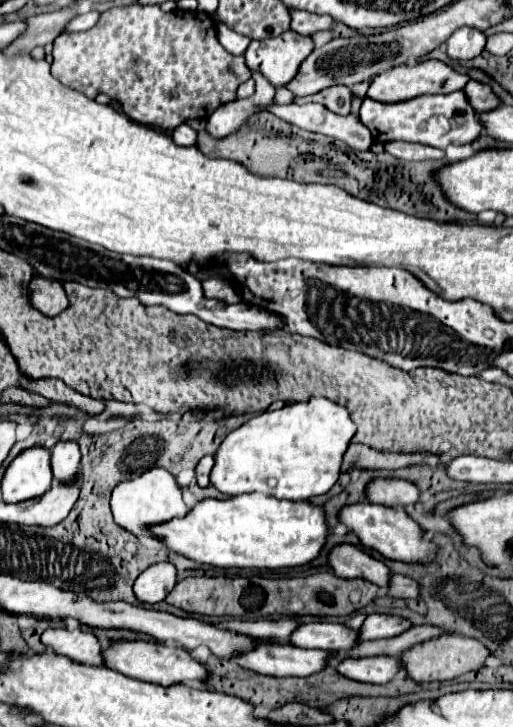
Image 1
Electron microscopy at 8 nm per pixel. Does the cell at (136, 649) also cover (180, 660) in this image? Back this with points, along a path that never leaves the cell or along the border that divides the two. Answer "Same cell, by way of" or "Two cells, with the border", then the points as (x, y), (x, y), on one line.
Same cell, by way of (161, 673), (180, 663)

